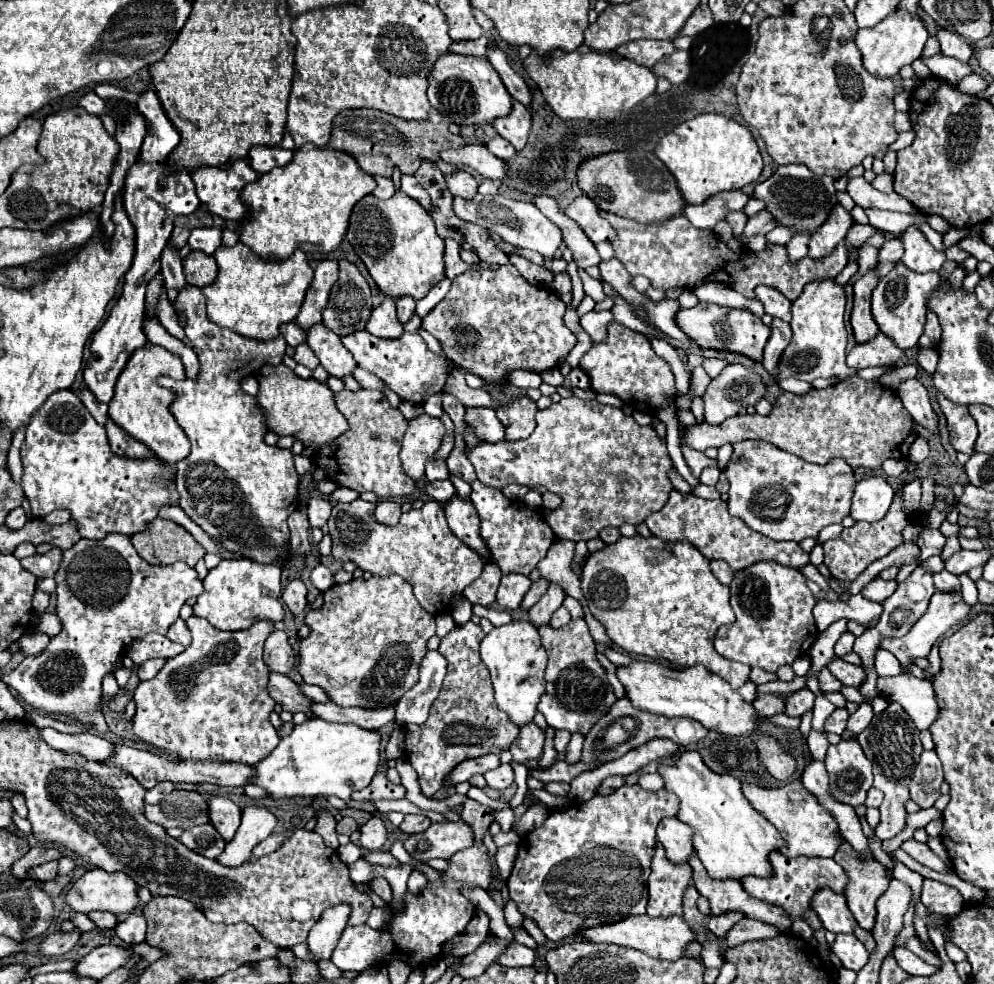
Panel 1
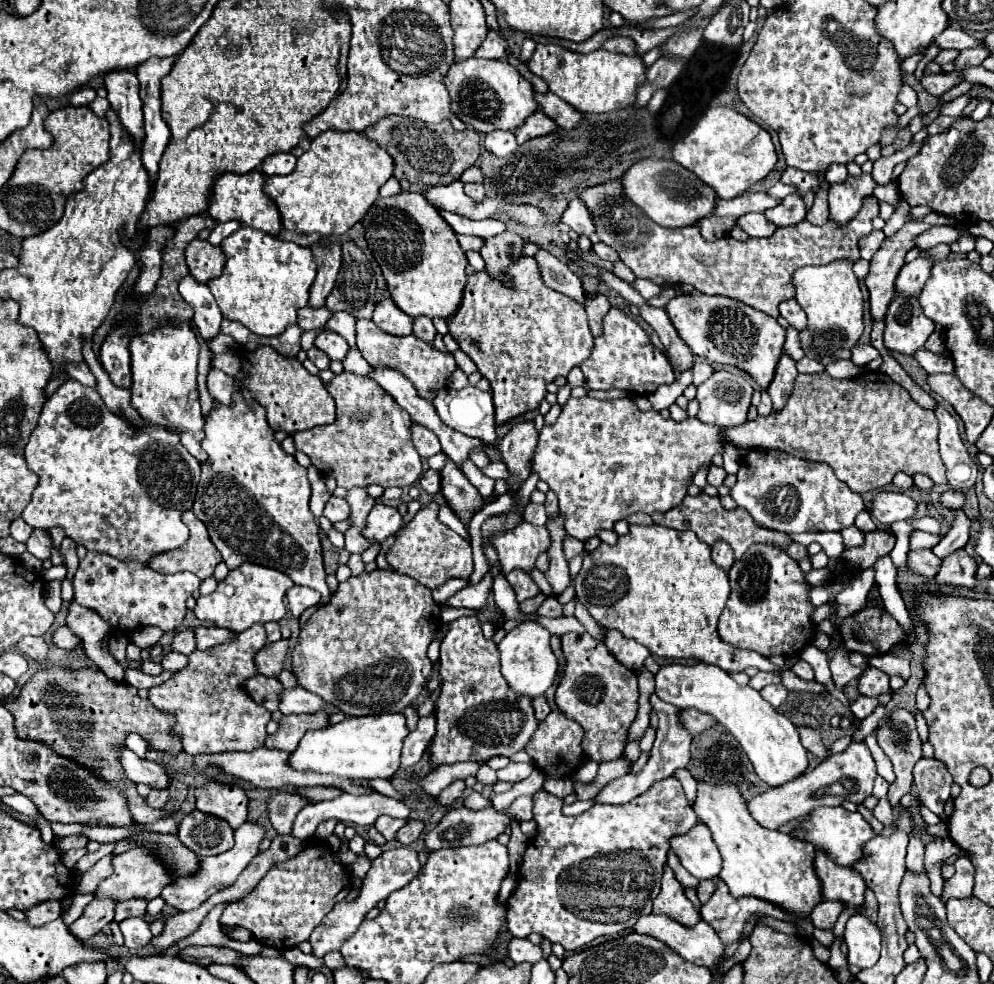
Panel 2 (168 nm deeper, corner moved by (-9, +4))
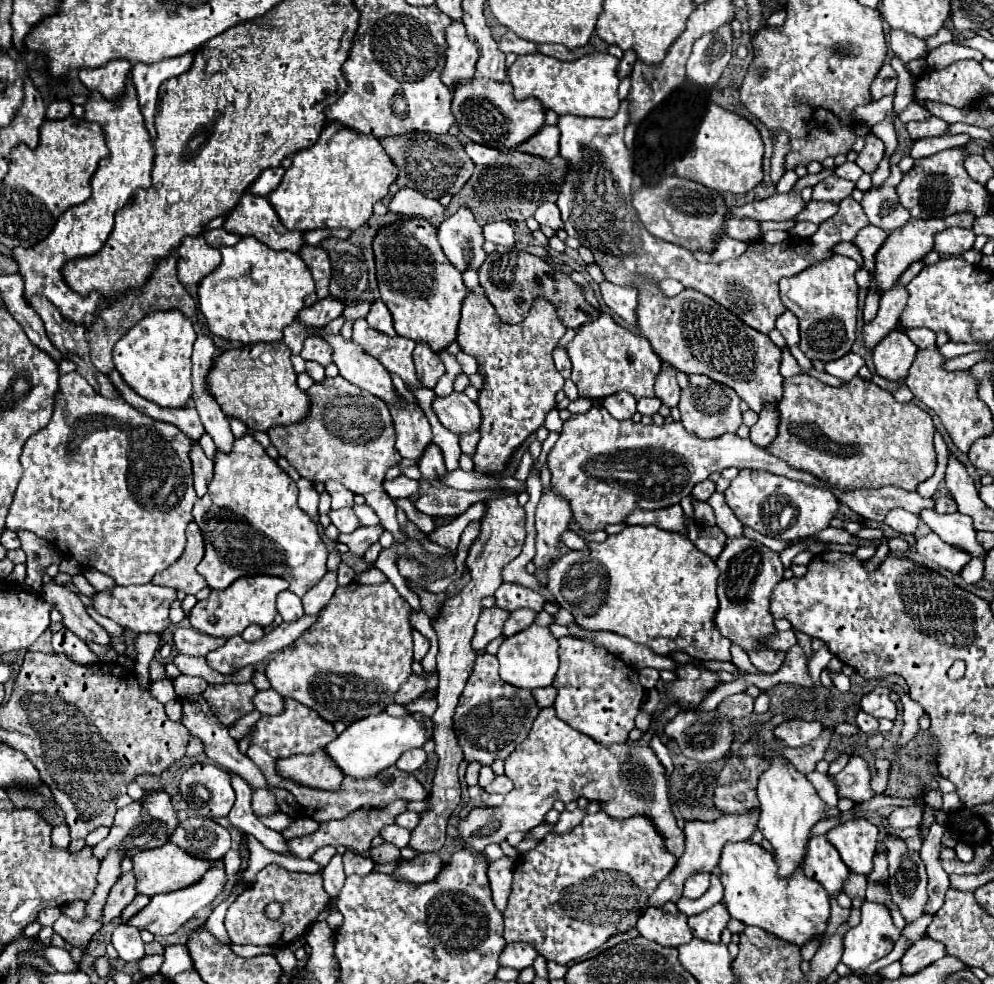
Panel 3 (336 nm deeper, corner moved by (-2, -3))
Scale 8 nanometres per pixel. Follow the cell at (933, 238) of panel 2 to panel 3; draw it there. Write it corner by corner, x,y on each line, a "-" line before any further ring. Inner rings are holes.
948,228
942,234
938,234
934,250
940,254
962,254
964,250
970,250
974,246
974,232
968,228

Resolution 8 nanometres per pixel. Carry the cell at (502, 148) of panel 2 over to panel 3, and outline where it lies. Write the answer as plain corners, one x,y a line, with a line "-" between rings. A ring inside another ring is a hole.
468,142
468,144
464,146
464,150
466,150
466,154
472,158
472,162
474,162
474,164
480,164
480,166
486,166
486,164
496,162
498,156
502,154
502,152
494,150
494,148
486,148
486,146
474,144
474,142

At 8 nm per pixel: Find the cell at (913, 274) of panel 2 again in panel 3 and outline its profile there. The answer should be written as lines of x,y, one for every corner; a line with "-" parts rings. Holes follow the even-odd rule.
896,286
890,292
886,290
882,294
876,318
872,322
864,324
864,330
862,330
866,350
874,350
874,346
882,338
886,338
890,334
890,330
894,330
898,326
904,306
906,306
906,288
904,286

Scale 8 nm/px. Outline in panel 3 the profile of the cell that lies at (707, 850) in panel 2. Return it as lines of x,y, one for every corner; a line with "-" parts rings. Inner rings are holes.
694,874
694,878
688,878
684,884
684,896
686,898
700,898
710,886
710,874

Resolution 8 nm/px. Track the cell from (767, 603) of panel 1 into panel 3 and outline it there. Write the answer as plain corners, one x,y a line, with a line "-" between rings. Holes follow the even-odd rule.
728,538
722,554
716,560
720,568
718,576
718,600
720,608
716,612
716,626
720,632
734,644
744,650
762,650
758,642
768,634
776,632
774,616
770,614
770,594
774,586
784,578
784,566
780,562
780,554
758,544
756,540

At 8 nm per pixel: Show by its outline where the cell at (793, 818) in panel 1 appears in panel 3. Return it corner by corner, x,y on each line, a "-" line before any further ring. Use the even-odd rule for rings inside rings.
848,820
828,832
828,840
840,852
844,864
856,874
870,874
876,854
878,828
868,820

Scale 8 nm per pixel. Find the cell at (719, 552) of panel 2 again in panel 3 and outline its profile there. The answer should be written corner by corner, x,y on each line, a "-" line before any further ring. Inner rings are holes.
688,520
686,530
688,530
688,538
692,540
692,544
698,546
698,550
706,552
712,560
718,558
726,542
726,534
718,526
700,526
694,520

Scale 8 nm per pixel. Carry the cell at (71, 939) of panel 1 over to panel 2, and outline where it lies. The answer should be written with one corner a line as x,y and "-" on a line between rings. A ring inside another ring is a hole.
93,899
83,915
73,923
69,925
69,933
73,933
79,941
87,941
89,937
93,937
95,933
99,933
109,921
113,921
113,903
107,901
97,901

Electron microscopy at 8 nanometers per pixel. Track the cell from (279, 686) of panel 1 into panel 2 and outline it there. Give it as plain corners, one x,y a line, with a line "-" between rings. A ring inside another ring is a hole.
255,675
253,679
249,679
249,683
245,683
245,689
249,691
249,695
261,703
265,709
279,711
279,701
281,701
281,691
283,685
277,677
265,677
265,675

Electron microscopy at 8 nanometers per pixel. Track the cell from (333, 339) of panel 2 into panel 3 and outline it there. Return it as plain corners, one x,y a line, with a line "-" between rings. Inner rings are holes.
308,338
304,342
304,350
300,352
304,360
314,360
322,366
328,366
332,362
332,350
328,342
322,342
322,338

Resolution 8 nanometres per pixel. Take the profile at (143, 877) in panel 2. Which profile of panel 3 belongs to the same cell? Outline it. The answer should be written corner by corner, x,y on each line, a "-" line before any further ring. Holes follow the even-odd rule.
170,842
160,848
154,848
154,850
136,852
132,856
132,860
134,860
134,874
136,874
136,890
138,890
138,894
146,894
146,896
188,888
188,886
196,884
198,878
202,878
212,866
210,860
200,860

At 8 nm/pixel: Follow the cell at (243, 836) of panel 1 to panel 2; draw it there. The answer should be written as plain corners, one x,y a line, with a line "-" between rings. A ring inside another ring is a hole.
247,821
243,823
237,831
235,831
235,845
233,849
229,849
229,853
221,853
221,855
215,855
215,857
205,857
201,859
201,867
195,875
191,877
181,877
181,879
175,879
173,883
169,883
161,897
165,899
165,903
177,911
189,911
189,909
195,909
199,907
205,899
209,899
213,893
221,891
223,887
229,887
229,883
235,883
237,875
257,857
259,853
259,845
261,841
265,839
265,833
267,829
255,821

